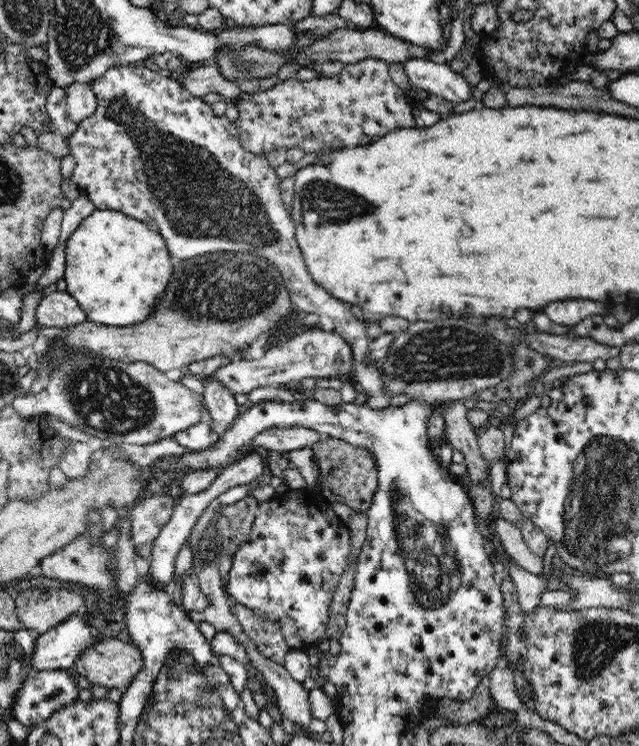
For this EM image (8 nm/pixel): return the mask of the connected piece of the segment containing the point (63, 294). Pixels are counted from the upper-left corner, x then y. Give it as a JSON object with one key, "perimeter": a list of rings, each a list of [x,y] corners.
{"perimeter":[[[53,291],[42,298],[37,310],[37,323],[44,326],[70,327],[89,321],[80,303],[66,291]]]}

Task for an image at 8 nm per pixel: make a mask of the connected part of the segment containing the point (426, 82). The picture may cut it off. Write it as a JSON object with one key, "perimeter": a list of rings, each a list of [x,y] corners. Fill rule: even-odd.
{"perimeter":[[[435,59],[404,61],[404,73],[413,88],[424,89],[430,95],[445,98],[454,105],[473,97],[472,87],[462,73],[454,73],[446,62]]]}

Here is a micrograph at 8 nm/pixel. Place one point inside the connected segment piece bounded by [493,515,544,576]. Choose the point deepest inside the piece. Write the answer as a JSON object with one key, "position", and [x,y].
{"position":[516,550]}

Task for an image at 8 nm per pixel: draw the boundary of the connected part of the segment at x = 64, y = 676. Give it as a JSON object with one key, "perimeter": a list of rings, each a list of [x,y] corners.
{"perimeter":[[[73,669],[67,670],[42,670],[36,675],[24,680],[22,688],[16,694],[14,706],[12,706],[12,718],[22,724],[40,726],[46,722],[54,712],[76,702],[81,688],[76,681],[76,673]]]}

